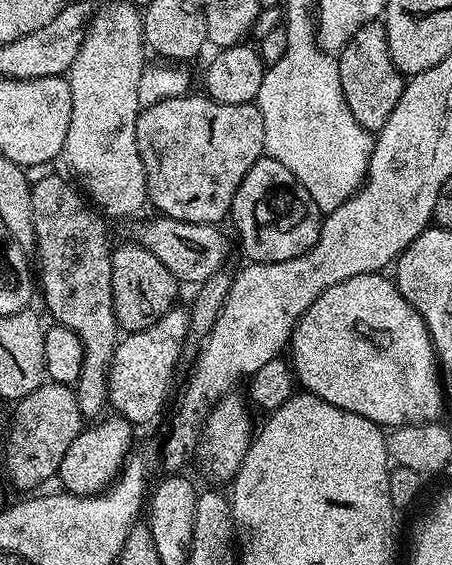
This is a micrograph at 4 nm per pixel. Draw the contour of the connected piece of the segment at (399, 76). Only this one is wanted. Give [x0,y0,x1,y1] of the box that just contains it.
[337,21,405,133]

